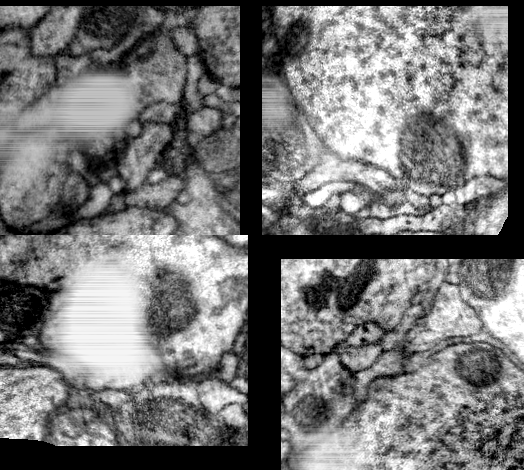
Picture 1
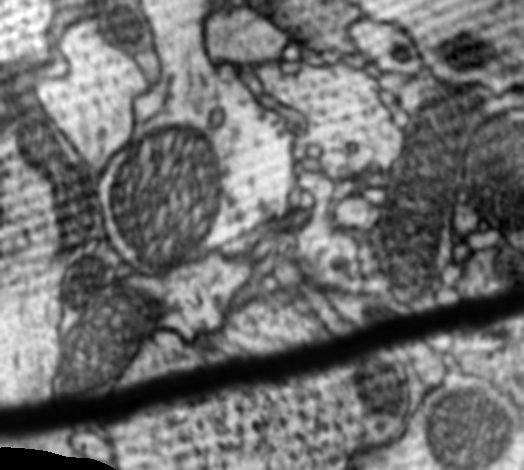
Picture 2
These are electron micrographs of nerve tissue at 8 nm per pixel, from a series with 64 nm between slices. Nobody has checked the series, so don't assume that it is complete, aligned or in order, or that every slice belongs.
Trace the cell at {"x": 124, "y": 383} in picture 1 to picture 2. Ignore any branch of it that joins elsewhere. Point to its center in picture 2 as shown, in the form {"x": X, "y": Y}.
{"x": 95, "y": 112}

